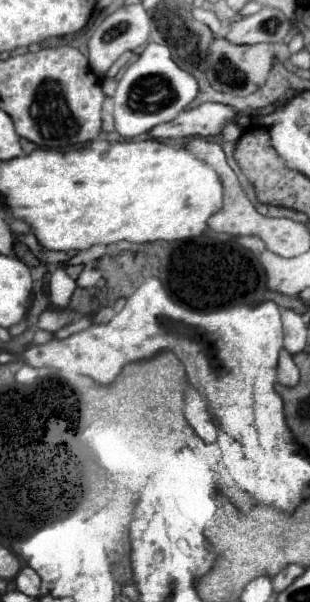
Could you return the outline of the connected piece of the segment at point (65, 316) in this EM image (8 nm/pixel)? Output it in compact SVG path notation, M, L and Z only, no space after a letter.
M59 310L59 312L45 312L41 318L39 318L39 328L41 330L47 330L47 332L57 332L59 328L67 326L71 322L71 312L69 310Z

